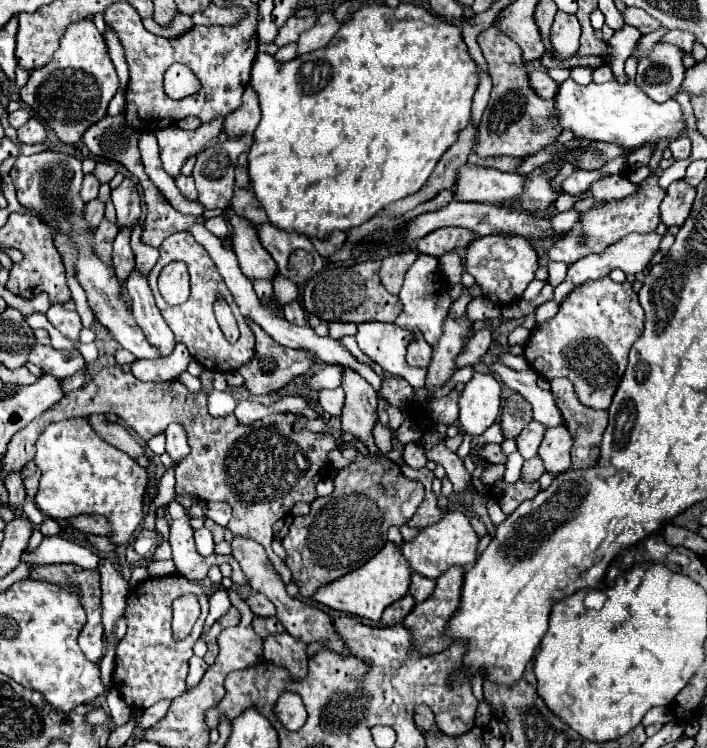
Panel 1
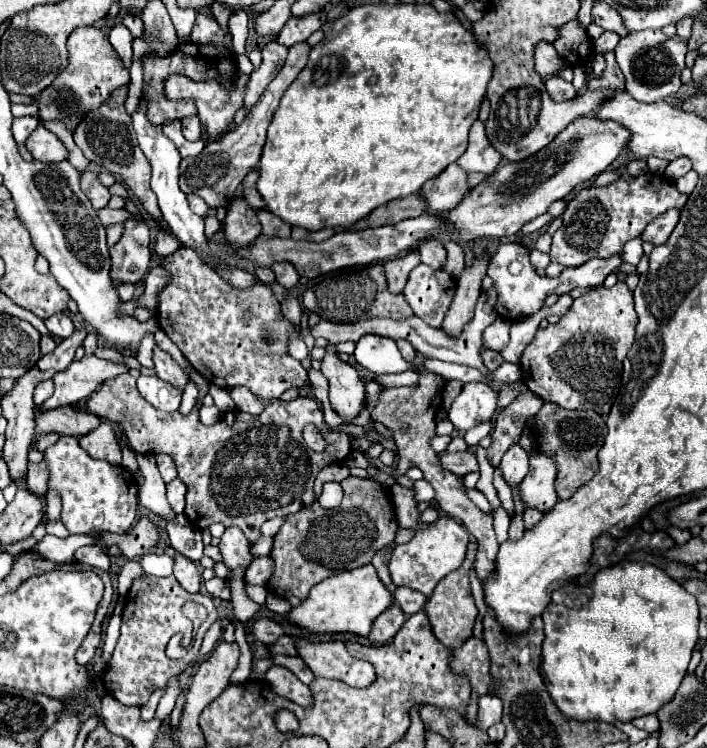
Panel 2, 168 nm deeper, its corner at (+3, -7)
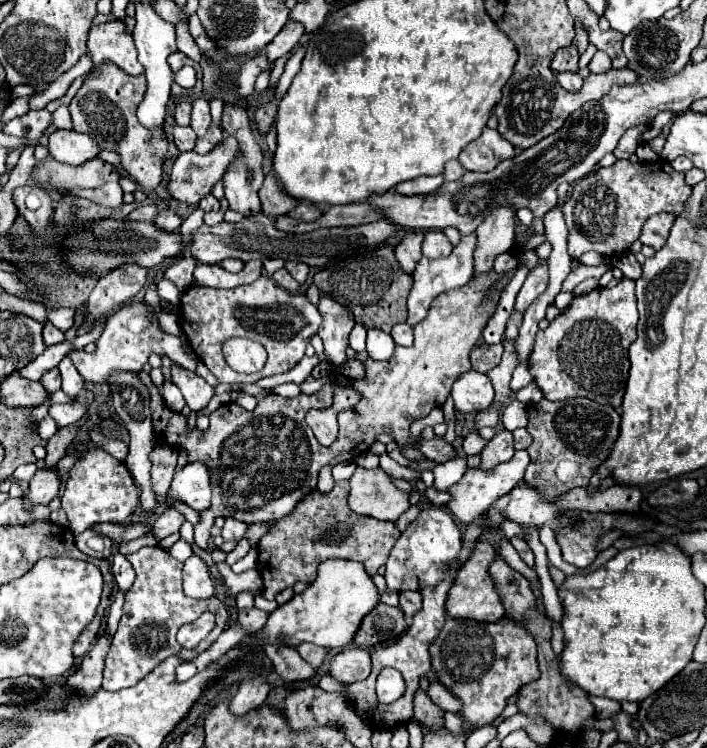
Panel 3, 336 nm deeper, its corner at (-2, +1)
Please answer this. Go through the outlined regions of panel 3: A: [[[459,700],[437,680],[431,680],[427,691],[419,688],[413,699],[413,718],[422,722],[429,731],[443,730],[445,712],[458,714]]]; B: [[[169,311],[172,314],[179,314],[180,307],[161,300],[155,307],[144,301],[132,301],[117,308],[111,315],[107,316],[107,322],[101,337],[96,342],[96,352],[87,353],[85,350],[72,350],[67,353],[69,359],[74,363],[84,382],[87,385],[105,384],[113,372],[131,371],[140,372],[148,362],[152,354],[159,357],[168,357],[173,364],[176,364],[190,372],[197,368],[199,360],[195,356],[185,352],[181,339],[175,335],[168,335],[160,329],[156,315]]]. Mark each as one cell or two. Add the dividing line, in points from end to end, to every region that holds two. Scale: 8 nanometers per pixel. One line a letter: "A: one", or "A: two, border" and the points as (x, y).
A: two, border (427, 691), (427, 695), (445, 711)
B: one

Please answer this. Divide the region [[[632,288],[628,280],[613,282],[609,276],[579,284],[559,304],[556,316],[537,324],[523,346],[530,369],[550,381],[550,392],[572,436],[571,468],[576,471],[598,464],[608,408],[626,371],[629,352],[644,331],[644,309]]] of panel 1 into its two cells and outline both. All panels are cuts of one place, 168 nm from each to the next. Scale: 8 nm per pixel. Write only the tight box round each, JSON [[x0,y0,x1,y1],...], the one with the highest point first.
[[523,276,644,411],[550,378,609,471]]

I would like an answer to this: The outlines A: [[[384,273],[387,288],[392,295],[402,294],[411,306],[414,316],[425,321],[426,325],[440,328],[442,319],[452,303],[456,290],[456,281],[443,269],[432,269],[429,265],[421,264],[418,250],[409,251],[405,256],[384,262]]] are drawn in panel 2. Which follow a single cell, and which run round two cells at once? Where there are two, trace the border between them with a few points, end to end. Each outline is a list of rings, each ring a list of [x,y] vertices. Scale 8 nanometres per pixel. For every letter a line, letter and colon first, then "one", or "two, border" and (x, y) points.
A: two, border (420, 264), (409, 273), (402, 288), (402, 293)

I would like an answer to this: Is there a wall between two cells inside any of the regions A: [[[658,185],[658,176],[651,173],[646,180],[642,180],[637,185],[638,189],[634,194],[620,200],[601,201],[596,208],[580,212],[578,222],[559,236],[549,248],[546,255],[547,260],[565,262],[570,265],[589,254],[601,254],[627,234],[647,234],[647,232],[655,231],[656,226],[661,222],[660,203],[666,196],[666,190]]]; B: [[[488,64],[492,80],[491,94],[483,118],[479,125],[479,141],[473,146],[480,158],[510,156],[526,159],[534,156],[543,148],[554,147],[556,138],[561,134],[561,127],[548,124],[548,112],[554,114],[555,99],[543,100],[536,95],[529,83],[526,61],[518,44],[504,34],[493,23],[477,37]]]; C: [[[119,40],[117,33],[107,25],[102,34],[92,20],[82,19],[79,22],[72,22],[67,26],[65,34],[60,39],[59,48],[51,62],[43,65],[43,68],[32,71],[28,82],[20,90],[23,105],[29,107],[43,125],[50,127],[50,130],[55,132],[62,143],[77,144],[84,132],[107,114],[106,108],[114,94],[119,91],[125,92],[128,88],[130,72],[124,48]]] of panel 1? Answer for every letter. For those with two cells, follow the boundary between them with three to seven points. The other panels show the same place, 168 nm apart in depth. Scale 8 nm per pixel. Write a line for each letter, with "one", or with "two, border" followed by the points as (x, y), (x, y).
A: one
B: one
C: two, border (103, 34), (107, 55), (119, 80), (117, 91)

